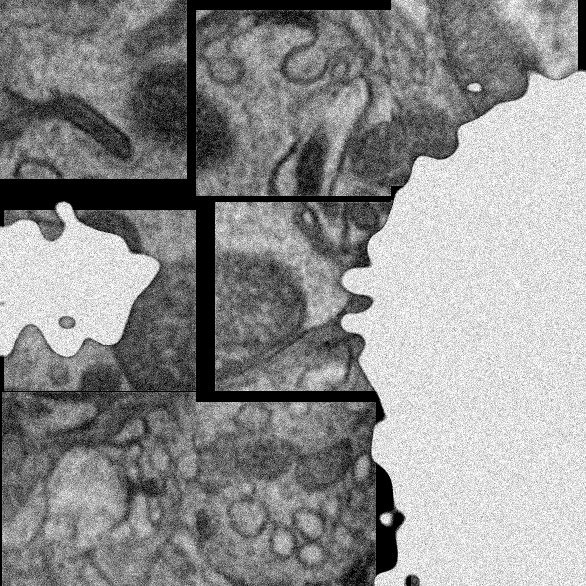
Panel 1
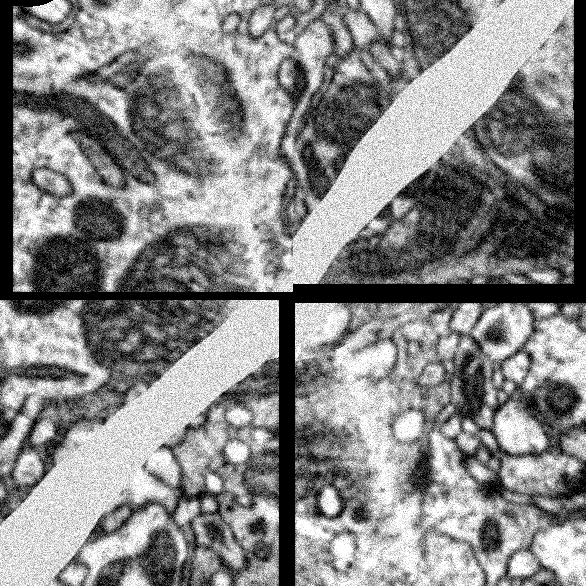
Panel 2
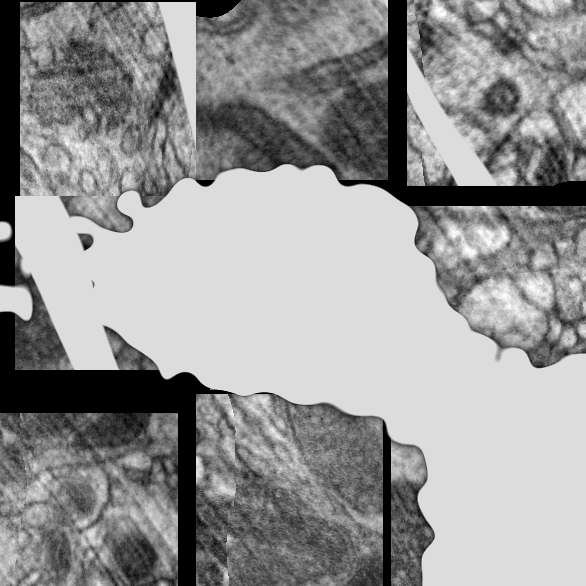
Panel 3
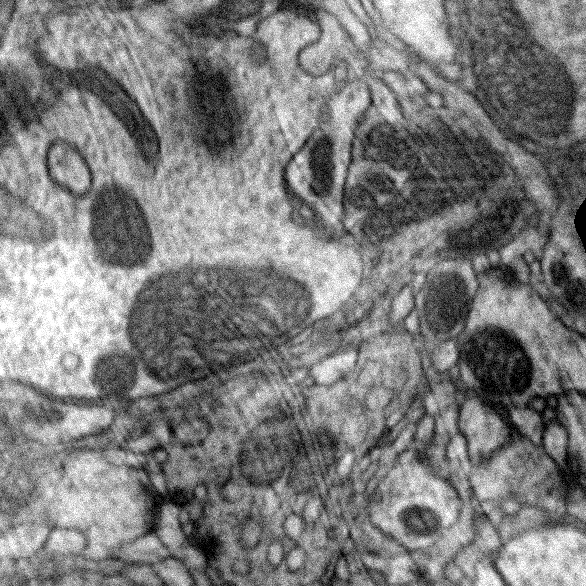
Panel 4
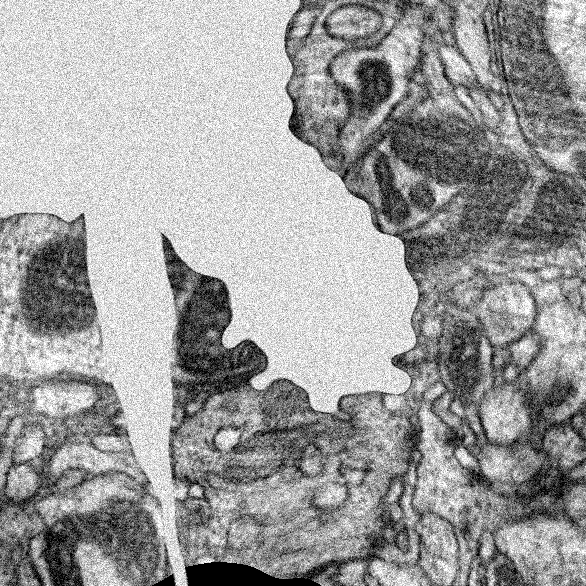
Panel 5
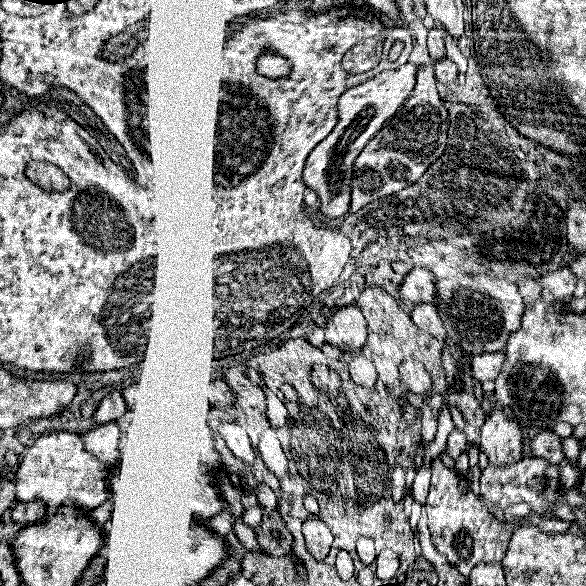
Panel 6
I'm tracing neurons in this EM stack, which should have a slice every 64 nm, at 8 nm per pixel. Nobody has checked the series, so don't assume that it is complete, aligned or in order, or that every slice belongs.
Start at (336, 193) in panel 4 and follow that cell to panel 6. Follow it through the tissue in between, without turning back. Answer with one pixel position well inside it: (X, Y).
(370, 104)

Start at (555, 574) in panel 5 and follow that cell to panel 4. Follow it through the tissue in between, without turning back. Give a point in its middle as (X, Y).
(560, 563)

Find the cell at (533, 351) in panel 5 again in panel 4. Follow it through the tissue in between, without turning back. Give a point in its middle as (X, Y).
(445, 357)

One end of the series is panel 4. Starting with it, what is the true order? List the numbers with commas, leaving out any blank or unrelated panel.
4, 1, 6, 3, 2, 5

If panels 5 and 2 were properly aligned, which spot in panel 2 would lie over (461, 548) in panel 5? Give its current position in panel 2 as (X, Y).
(483, 564)

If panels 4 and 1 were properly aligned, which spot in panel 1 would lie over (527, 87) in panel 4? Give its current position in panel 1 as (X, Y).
(490, 54)

